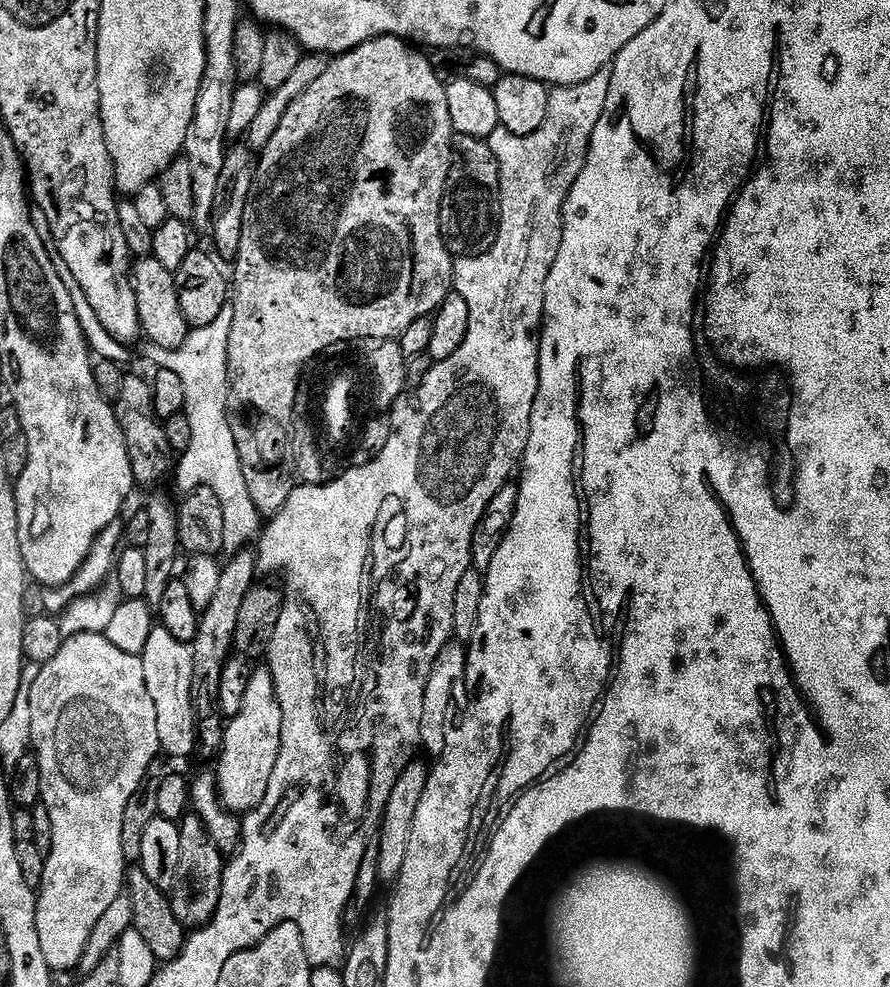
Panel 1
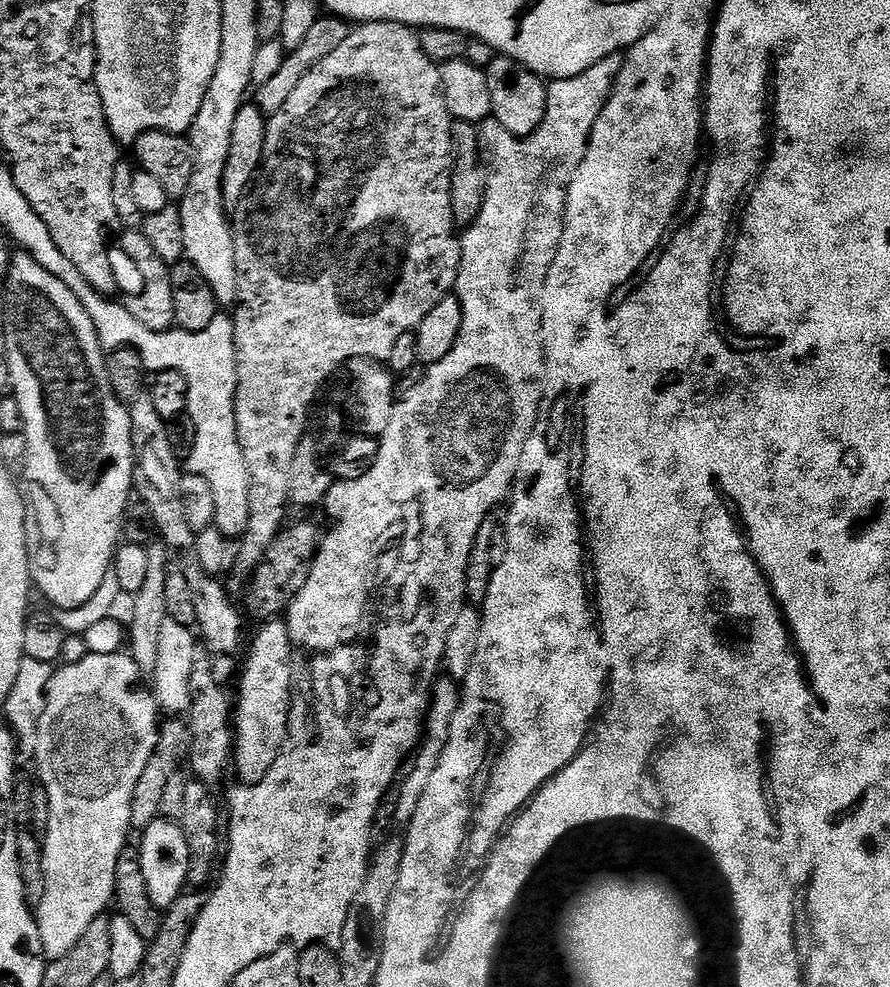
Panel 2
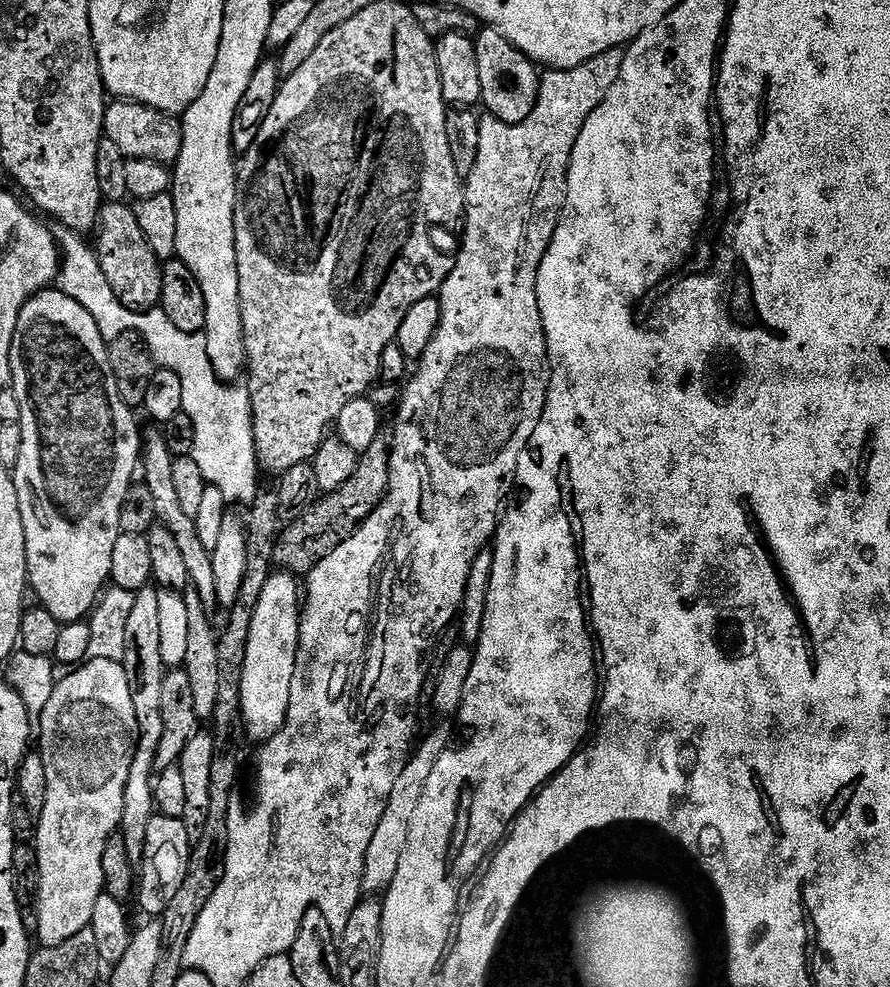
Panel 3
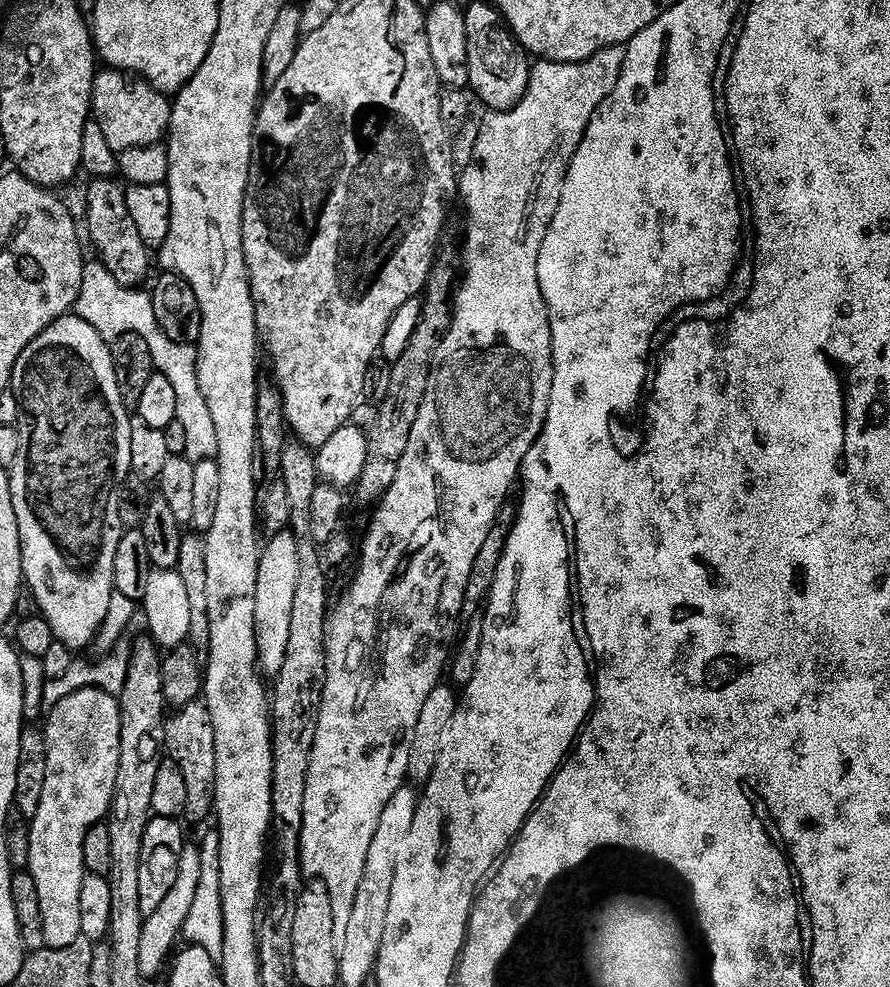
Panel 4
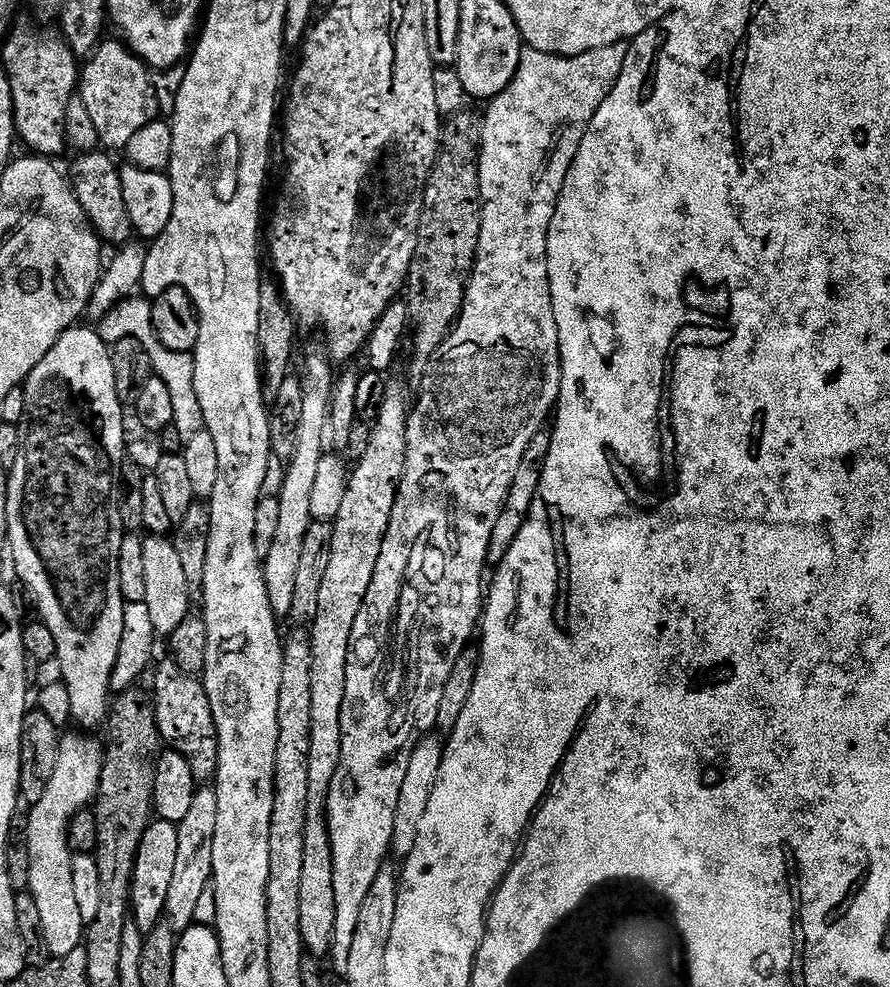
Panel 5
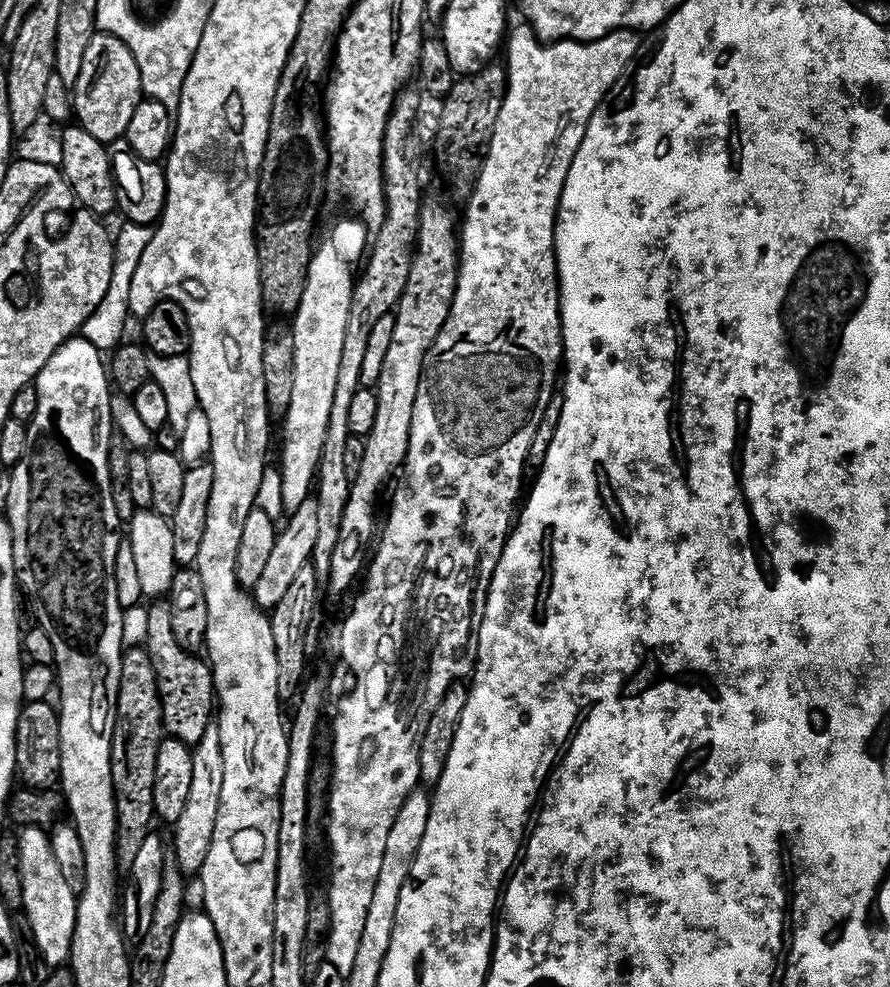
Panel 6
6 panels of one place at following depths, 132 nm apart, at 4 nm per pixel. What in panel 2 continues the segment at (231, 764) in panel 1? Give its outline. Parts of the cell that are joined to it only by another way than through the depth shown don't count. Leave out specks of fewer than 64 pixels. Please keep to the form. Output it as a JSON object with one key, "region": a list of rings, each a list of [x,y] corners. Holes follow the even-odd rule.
{"region":[[[273,618],[259,625],[260,633],[252,640],[252,649],[247,649],[242,664],[240,680],[240,701],[234,704],[234,768],[239,778],[246,784],[258,784],[274,766],[278,754],[288,737],[288,711],[292,708],[292,670],[294,667],[294,649],[290,642],[287,623],[283,619]]]}

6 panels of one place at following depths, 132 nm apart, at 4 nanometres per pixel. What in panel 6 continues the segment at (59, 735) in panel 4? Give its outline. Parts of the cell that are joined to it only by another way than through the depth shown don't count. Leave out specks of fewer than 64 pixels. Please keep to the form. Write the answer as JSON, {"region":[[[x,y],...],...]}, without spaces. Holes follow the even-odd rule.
{"region":[[[25,828],[19,833],[20,873],[24,891],[23,915],[30,918],[34,938],[38,942],[40,959],[54,970],[72,959],[72,943],[76,929],[78,893],[66,882],[62,866],[58,866],[49,833],[42,828]]]}

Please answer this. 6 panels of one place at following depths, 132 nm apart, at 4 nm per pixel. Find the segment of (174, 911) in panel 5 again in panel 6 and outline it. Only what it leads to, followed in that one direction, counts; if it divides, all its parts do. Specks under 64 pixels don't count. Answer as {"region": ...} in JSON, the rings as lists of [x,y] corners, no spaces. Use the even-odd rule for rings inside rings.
{"region":[[[213,726],[195,745],[194,783],[190,786],[190,799],[182,818],[174,825],[176,832],[175,861],[186,874],[198,874],[204,869],[207,855],[210,854],[210,842],[214,842],[214,830],[218,826],[218,810],[222,806],[222,782],[224,781],[224,758],[221,729]]]}

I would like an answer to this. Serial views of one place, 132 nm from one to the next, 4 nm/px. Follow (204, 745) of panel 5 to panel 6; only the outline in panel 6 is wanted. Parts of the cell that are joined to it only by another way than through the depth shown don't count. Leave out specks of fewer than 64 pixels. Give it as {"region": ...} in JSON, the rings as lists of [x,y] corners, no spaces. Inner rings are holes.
{"region":[[[164,602],[153,604],[156,605],[148,608],[149,632],[146,647],[154,662],[156,680],[160,683],[160,691],[164,697],[164,726],[171,739],[195,746],[214,724],[212,710],[214,714],[218,701],[216,685],[212,683],[212,670],[199,655],[178,646],[178,638],[174,638],[171,607]]]}

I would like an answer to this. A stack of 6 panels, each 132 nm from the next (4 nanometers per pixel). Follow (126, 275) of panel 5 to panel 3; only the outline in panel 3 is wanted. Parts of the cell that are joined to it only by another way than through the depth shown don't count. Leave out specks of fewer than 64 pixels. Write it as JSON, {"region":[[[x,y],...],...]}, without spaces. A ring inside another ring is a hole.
{"region":[[[72,234],[62,244],[62,267],[58,273],[59,291],[65,292],[74,302],[86,306],[90,318],[98,322],[98,330],[105,341],[110,342],[124,332],[138,332],[143,336],[152,357],[159,367],[172,368],[178,378],[182,378],[183,412],[190,414],[194,422],[194,450],[192,460],[198,462],[202,478],[209,486],[220,488],[229,505],[243,498],[243,488],[248,484],[248,475],[254,472],[254,441],[256,435],[252,429],[252,398],[247,387],[229,386],[216,377],[210,358],[206,354],[206,342],[203,335],[183,332],[166,318],[162,310],[137,310],[122,306],[102,274],[96,253],[79,240],[79,235]]]}

